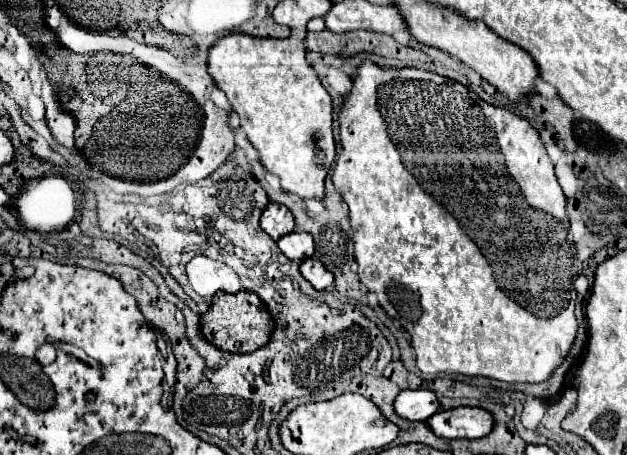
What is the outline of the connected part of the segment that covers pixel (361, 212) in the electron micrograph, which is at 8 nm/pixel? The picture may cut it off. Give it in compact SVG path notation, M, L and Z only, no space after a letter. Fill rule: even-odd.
M363 60L357 76L353 78L351 92L343 98L339 110L339 132L341 132L341 156L333 172L333 184L349 206L355 260L359 264L359 278L369 292L377 294L383 310L401 322L411 334L415 346L417 366L425 374L459 372L469 376L487 376L503 382L543 382L567 356L575 332L575 300L573 288L575 278L581 274L577 266L575 242L569 232L569 218L565 212L565 194L557 182L553 162L539 138L539 132L521 116L505 108L497 108L481 100L473 90L457 80L445 78L435 72L419 68L387 68L371 60Z

